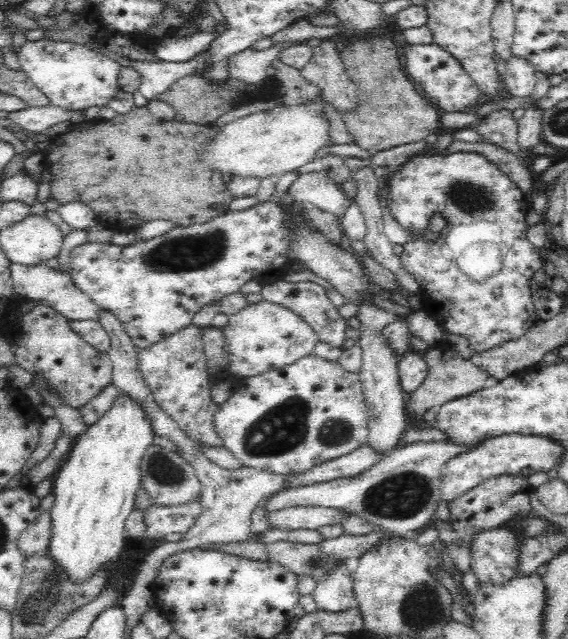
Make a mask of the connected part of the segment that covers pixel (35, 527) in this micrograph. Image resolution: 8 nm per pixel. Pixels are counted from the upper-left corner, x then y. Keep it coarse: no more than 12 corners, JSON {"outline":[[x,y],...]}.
{"outline":[[49,511],[19,534],[23,558],[44,555],[51,538]]}

